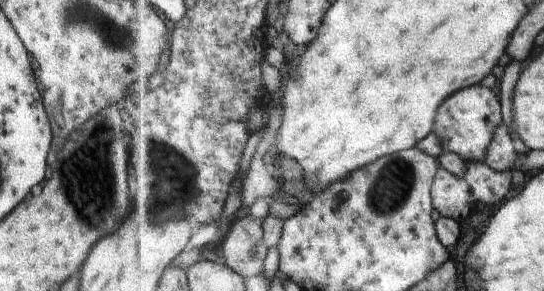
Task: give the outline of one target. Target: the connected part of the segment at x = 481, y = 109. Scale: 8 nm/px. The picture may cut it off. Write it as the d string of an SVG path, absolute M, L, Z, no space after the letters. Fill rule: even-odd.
M474 85L458 91L446 100L433 132L441 139L442 153L460 153L468 162L482 163L486 161L490 145L503 124L500 96L492 88Z

